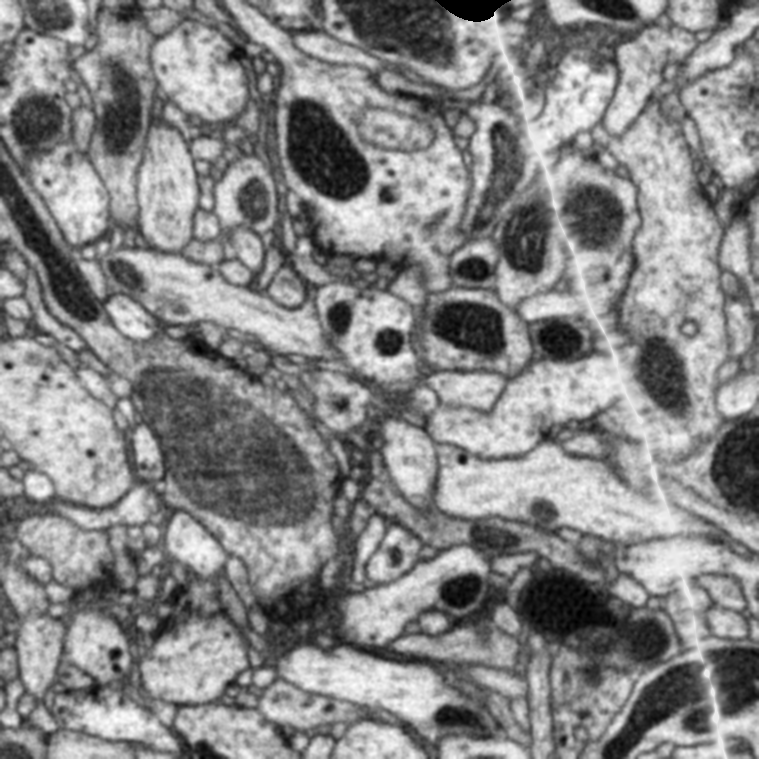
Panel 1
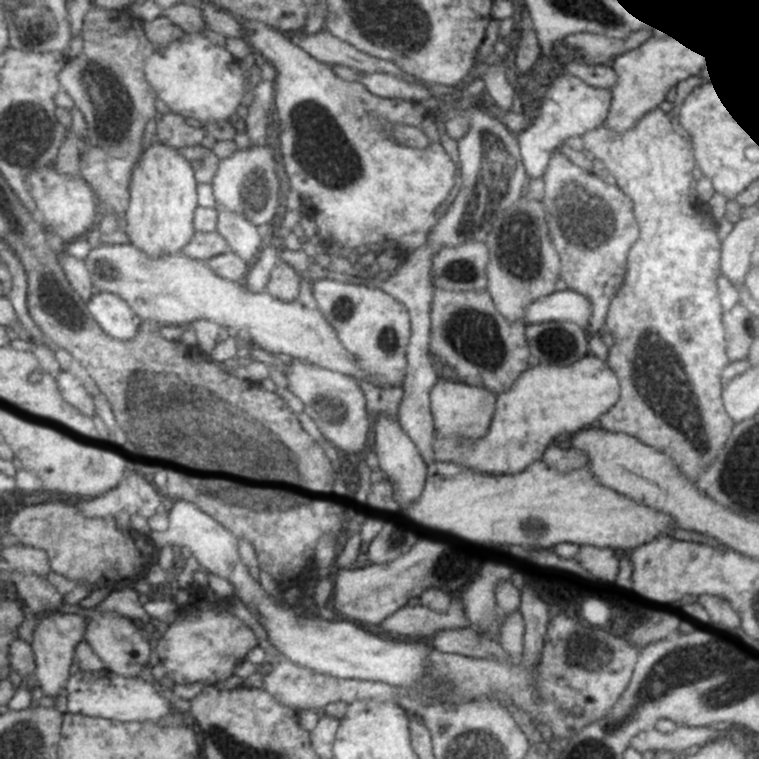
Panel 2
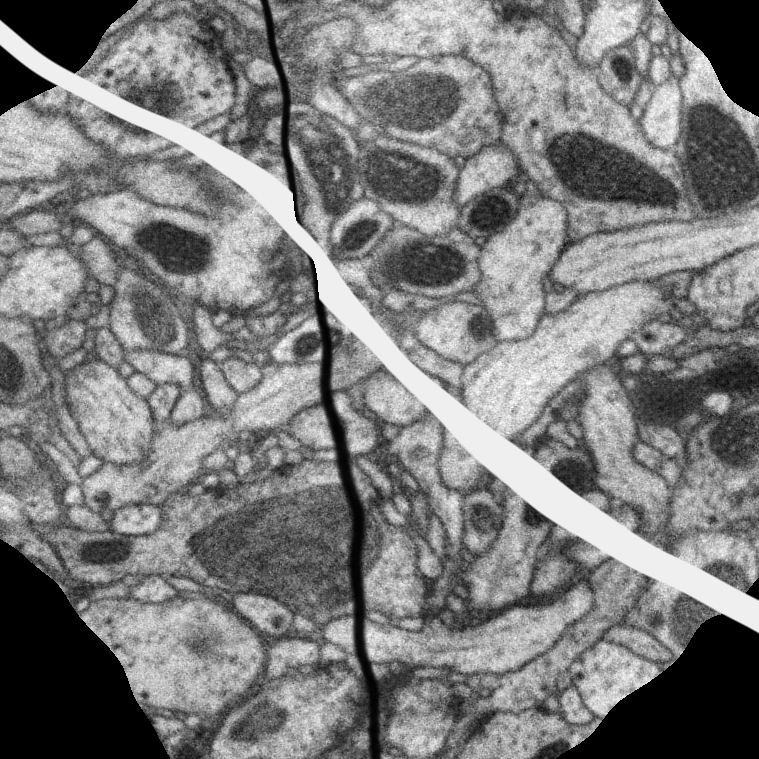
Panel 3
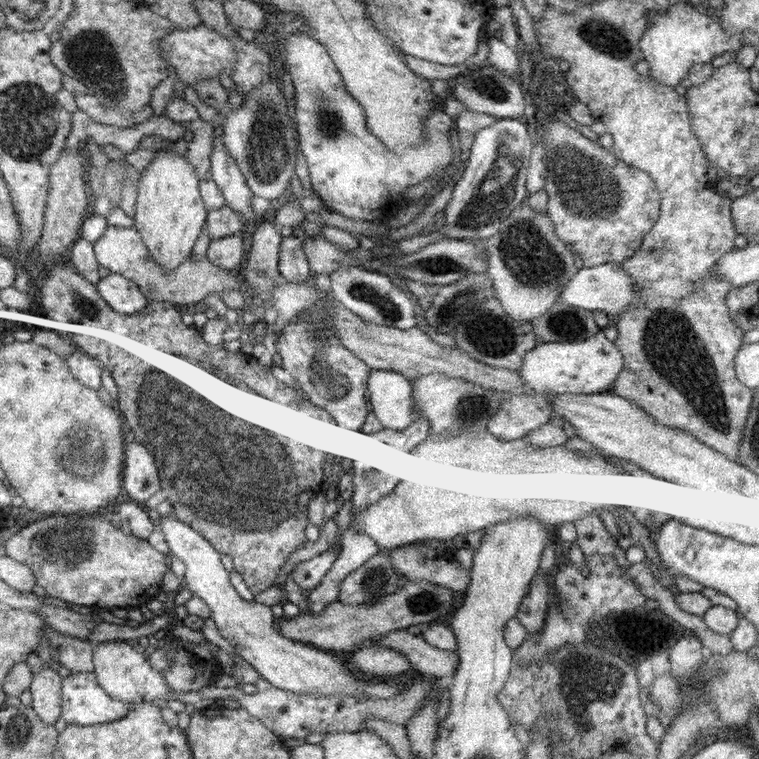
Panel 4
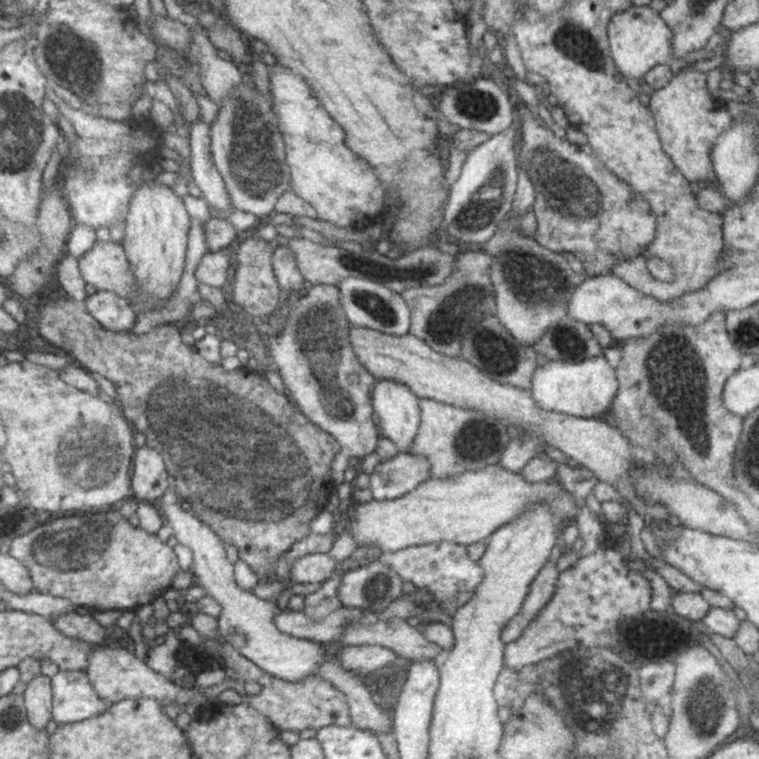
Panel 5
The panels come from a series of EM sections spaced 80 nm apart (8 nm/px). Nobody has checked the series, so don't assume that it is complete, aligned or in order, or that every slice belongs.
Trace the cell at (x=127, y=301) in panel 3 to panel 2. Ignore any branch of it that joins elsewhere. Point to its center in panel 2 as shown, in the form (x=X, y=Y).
(x=248, y=183)

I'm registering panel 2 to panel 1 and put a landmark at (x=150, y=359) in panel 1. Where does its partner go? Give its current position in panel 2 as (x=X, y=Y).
(x=138, y=366)

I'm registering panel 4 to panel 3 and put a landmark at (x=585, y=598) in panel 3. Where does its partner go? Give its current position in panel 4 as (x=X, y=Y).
(x=402, y=692)

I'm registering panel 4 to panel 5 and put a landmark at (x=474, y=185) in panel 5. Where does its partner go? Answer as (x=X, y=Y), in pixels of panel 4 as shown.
(x=482, y=177)

